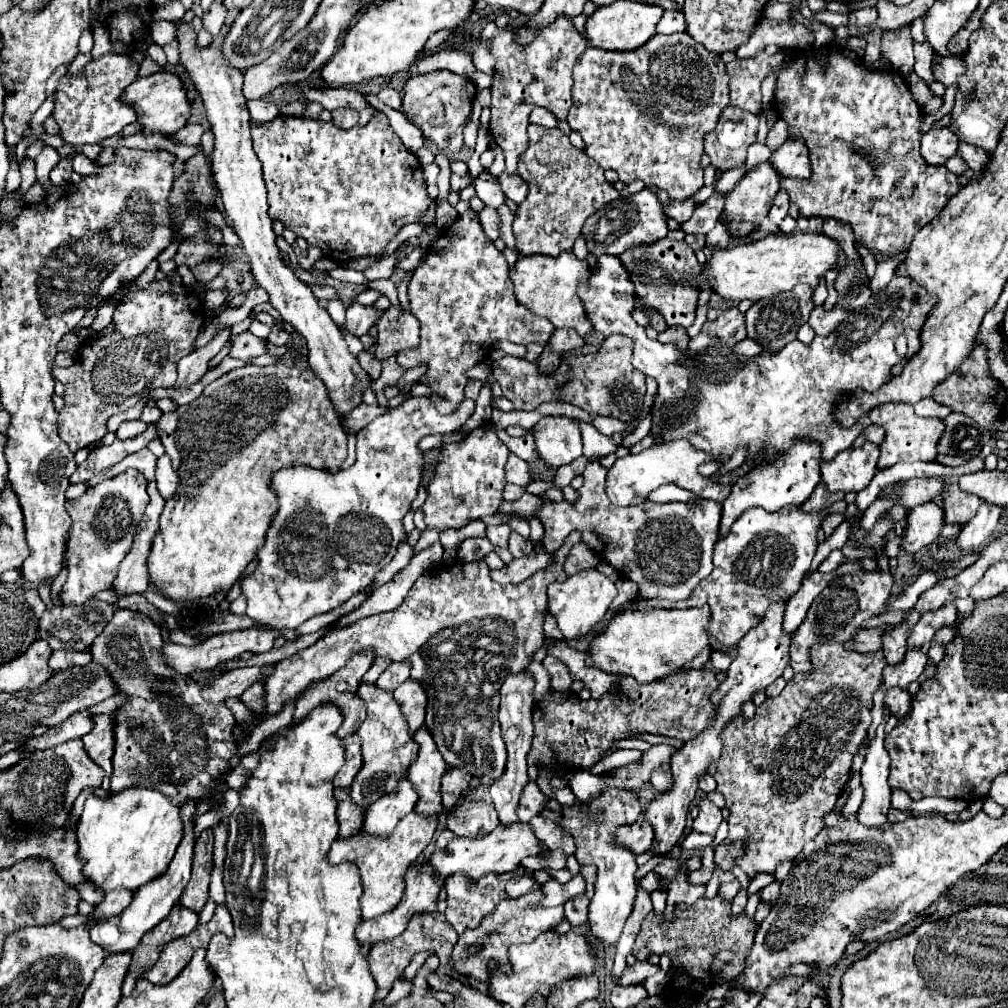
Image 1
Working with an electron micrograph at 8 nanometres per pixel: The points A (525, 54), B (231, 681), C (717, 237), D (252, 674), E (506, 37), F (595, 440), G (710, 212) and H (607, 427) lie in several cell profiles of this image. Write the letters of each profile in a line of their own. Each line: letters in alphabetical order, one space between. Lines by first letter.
A E
B D
C
F
G
H

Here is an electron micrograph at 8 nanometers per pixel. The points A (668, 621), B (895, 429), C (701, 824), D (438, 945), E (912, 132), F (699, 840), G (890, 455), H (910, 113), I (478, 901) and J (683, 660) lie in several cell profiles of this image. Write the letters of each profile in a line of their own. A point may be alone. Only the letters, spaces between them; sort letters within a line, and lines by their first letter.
A J
B G
C
D
E H
F
I

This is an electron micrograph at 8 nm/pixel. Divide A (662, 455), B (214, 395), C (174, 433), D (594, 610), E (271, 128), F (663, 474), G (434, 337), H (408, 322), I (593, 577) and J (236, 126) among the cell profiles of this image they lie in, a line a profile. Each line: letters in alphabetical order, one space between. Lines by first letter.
A F
B C
D I
E
G
H
J

